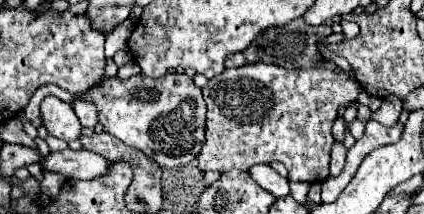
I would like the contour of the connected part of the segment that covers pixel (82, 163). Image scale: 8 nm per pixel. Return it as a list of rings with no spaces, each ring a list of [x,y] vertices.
[[[63,150],[63,152],[51,152],[43,164],[43,172],[57,172],[63,174],[67,180],[91,180],[105,176],[109,170],[109,162],[93,152],[87,150]]]

